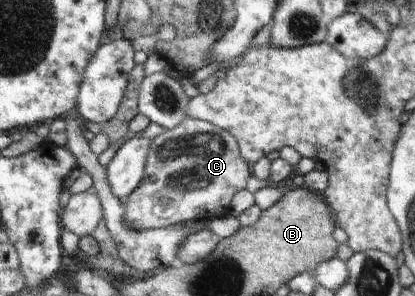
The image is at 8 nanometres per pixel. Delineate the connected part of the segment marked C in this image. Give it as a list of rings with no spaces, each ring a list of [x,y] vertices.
[[[189,117],[182,125],[152,138],[144,179],[128,196],[124,215],[134,229],[164,229],[182,221],[222,217],[230,197],[246,187],[248,177],[250,165],[234,134],[212,122]]]

